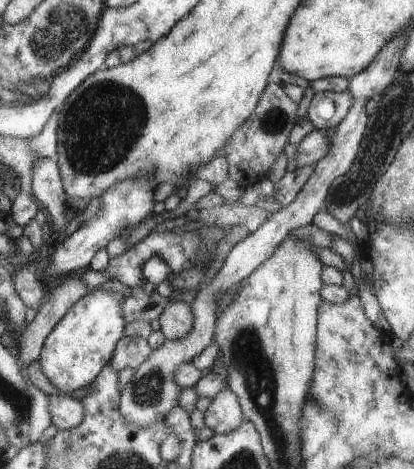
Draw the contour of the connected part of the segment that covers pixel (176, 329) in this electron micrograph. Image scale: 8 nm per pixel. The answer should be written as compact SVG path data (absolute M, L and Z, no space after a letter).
M170 302L159 316L160 331L165 340L185 340L193 328L193 310L187 302Z

